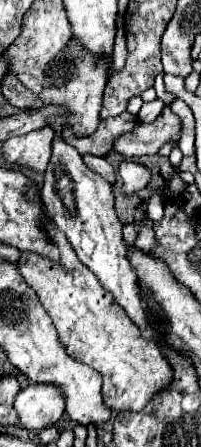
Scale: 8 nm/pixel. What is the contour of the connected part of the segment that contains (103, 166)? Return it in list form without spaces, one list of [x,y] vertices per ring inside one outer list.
[[[84,155],[82,157],[84,159],[84,163],[92,169],[92,171],[96,171],[98,175],[104,175],[110,183],[114,183],[116,181],[116,173],[114,173],[114,167],[106,161],[106,157],[96,157],[96,155]]]

